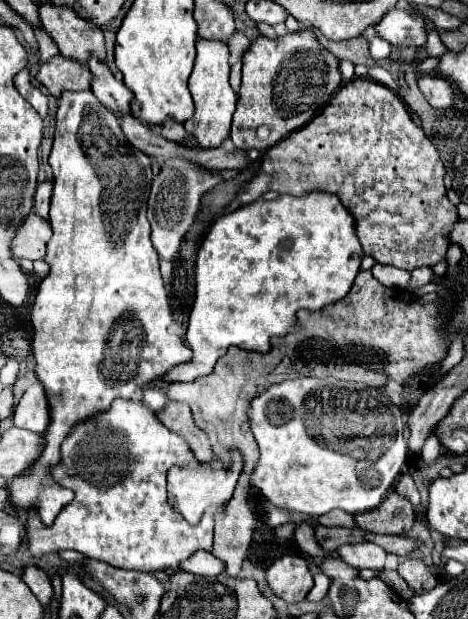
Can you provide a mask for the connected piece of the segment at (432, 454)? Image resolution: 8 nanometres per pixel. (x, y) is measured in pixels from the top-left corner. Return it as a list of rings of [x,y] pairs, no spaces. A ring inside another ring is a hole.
[[[432,432],[432,434],[426,438],[424,446],[422,446],[422,458],[424,458],[426,464],[432,464],[436,458],[440,458],[440,454],[442,454],[440,440],[438,440],[438,436]]]

